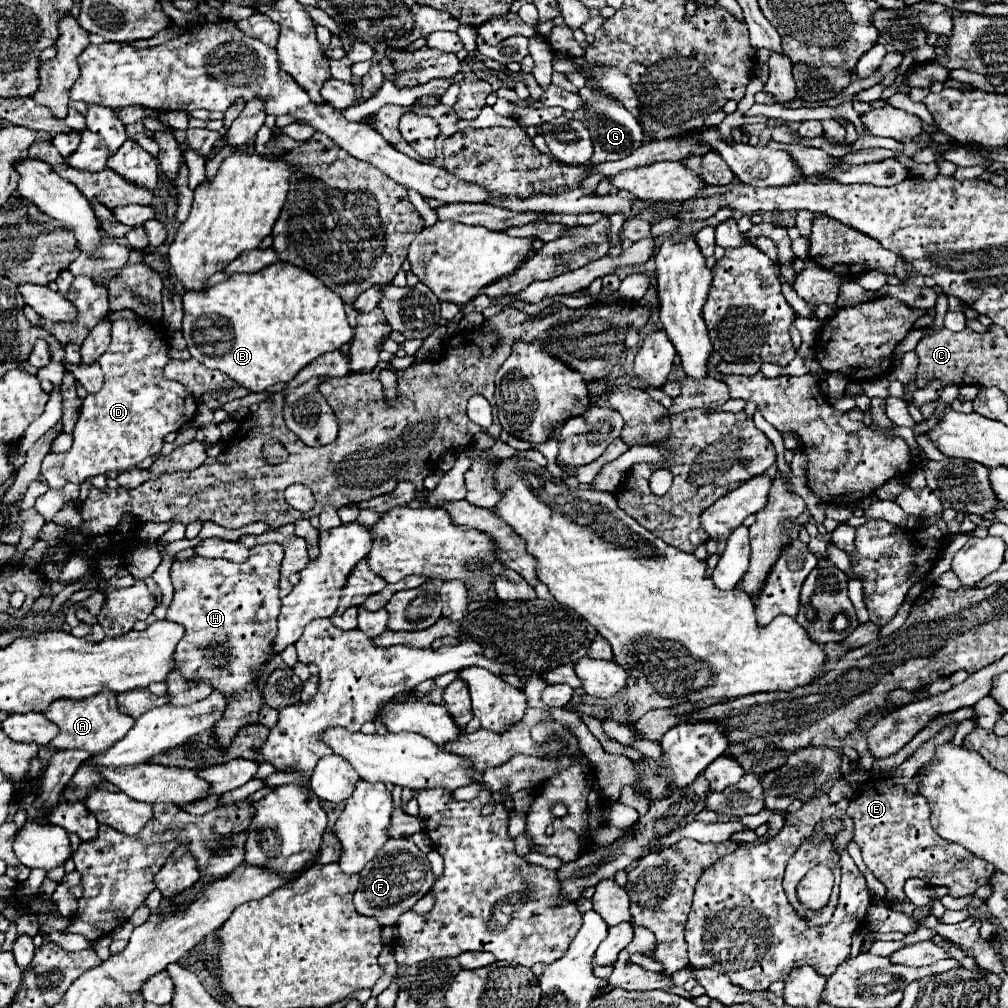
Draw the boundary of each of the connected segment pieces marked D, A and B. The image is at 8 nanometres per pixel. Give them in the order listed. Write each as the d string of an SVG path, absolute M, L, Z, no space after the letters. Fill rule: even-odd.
M116 319L112 323L112 343L108 351L98 359L104 369L104 387L96 395L88 395L80 409L80 419L74 427L74 445L66 453L50 453L42 463L42 475L52 489L60 489L66 483L82 483L88 477L104 475L108 471L120 471L128 467L136 467L146 457L154 457L160 453L164 435L172 431L180 431L184 425L192 423L198 403L196 399L178 383L168 381L164 377L164 367L170 361L168 343L158 331L142 331L142 319Z
M100 691L92 699L58 699L44 711L44 715L58 725L60 733L52 739L50 747L54 749L84 749L88 753L104 753L108 747L112 747L116 741L120 741L130 729L134 719L128 715L122 715L118 709L116 693L114 691Z
M274 263L256 273L236 273L226 281L204 291L186 291L182 297L184 323L182 335L194 359L208 369L218 369L250 391L264 391L276 383L288 383L296 373L316 357L340 349L354 335L348 325L340 295L328 289L312 273L292 267L290 263Z

